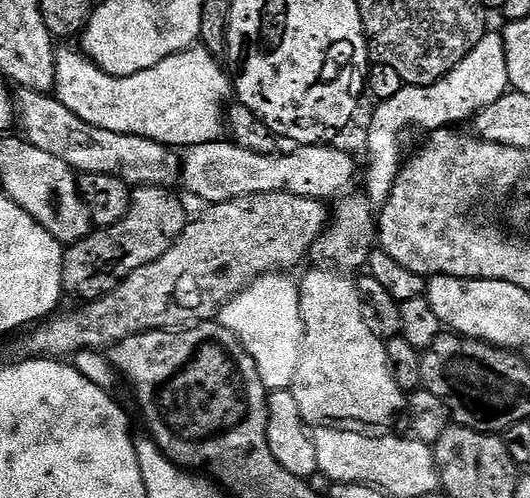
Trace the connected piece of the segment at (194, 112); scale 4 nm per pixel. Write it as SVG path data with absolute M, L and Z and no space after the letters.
M197 44L191 50L166 56L154 68L119 78L102 72L83 53L61 49L56 55L54 94L86 124L149 138L169 148L197 146L217 141L226 130L230 78L225 67L216 62L217 55Z

